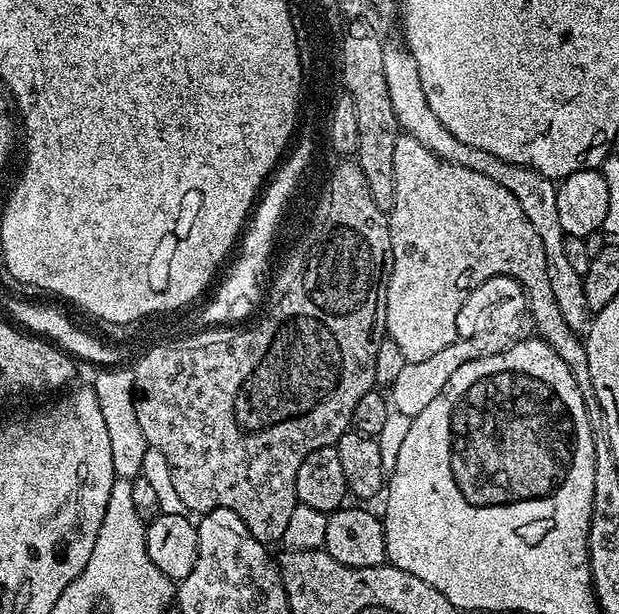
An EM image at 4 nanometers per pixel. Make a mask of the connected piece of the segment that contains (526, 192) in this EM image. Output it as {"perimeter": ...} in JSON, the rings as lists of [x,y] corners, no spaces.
{"perimeter":[[[388,45],[385,49],[385,84],[389,87],[389,101],[393,104],[393,112],[402,133],[417,140],[417,144],[425,144],[433,156],[441,156],[441,160],[449,160],[449,164],[457,164],[461,168],[470,168],[472,172],[481,172],[481,176],[489,176],[489,180],[497,180],[501,188],[513,192],[513,200],[521,204],[521,212],[529,216],[529,224],[533,224],[537,236],[541,236],[541,244],[545,244],[549,284],[553,288],[553,297],[557,299],[557,308],[561,308],[561,316],[565,316],[565,324],[569,324],[571,330],[582,331],[589,322],[583,275],[573,272],[569,259],[565,257],[565,235],[557,212],[556,183],[541,176],[541,172],[532,166],[501,160],[501,156],[493,156],[493,152],[484,152],[481,148],[473,148],[473,144],[457,140],[457,136],[453,136],[453,132],[449,132],[449,128],[437,120],[433,108],[429,108],[429,100],[425,100],[425,88],[421,88],[421,72],[417,72],[417,60],[413,60],[411,53],[402,45]]]}

